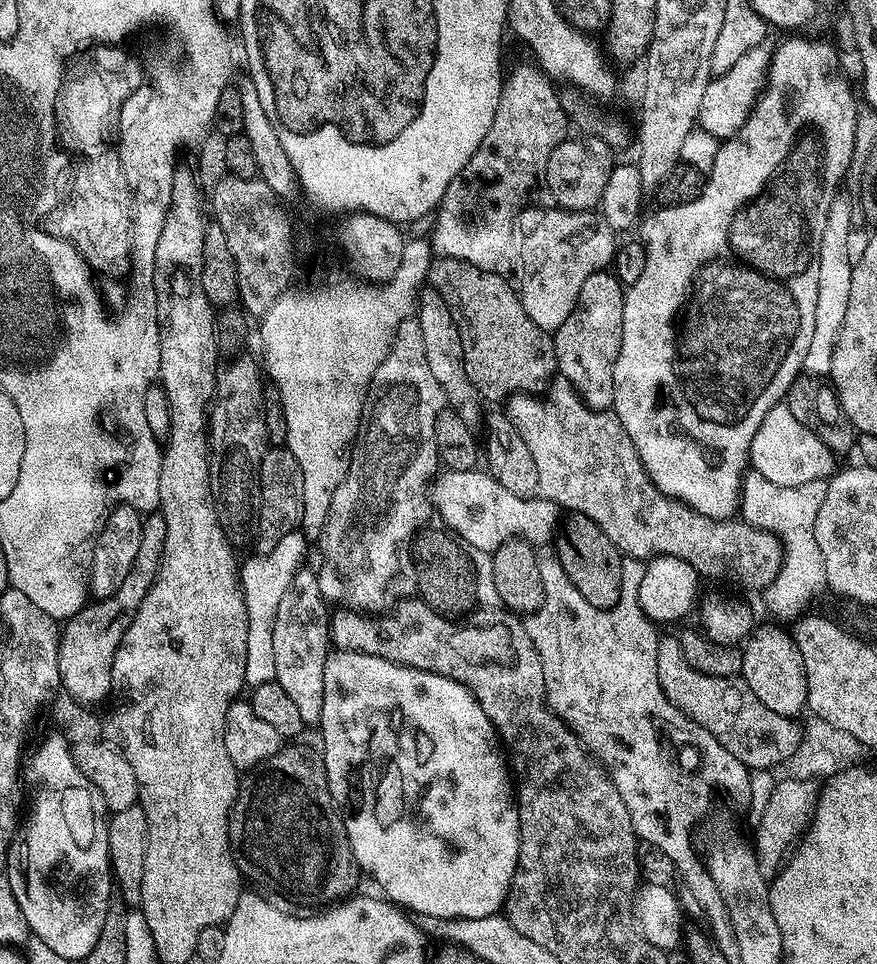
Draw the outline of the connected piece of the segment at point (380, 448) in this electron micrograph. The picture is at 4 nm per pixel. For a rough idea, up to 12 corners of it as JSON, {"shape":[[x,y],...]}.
{"shape":[[422,326],[372,375],[318,539],[329,605],[417,595],[445,406]]}

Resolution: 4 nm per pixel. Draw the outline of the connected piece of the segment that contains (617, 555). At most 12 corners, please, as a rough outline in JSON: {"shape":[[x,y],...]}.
{"shape":[[568,512],[554,557],[595,608],[624,594],[622,553],[586,514]]}

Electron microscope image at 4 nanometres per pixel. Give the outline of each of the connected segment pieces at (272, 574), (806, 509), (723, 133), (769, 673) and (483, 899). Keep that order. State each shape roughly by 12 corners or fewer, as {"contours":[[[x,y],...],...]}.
{"contours":[[[291,534],[248,560],[249,685],[271,684],[274,617],[309,541]],[[749,471],[744,523],[784,560],[762,592],[777,621],[800,620],[825,587],[814,518],[827,483],[778,486]],[[767,43],[713,76],[697,116],[719,140],[742,128],[768,79]],[[753,627],[740,676],[754,698],[793,718],[807,678],[793,633]],[[336,650],[318,731],[361,873],[503,909],[520,815],[466,686]]]}

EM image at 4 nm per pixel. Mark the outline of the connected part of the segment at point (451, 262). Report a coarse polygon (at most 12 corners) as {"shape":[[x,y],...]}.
{"shape":[[437,256],[466,374],[485,401],[557,375],[553,333],[498,274]]}

